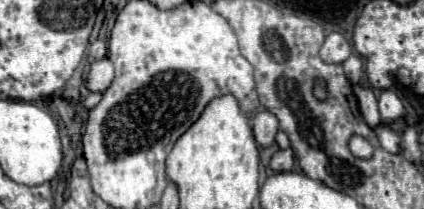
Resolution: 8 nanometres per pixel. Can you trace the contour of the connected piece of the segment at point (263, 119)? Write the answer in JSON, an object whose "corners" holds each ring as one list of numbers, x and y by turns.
{"corners":[[260,111,260,113,254,115,254,119,252,119,252,133,254,133,254,139,262,147,268,147,268,145,274,143,276,131,278,131,276,115,272,115,270,111]]}

